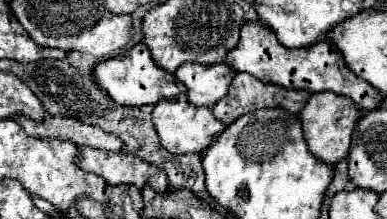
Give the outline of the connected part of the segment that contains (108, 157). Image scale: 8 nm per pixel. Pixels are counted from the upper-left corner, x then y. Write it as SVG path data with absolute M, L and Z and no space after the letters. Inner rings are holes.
M79 148L79 156L75 158L79 168L93 172L105 178L107 184L137 184L143 188L149 184L155 192L163 192L169 188L169 180L161 168L133 156L131 152L105 152L97 148Z

